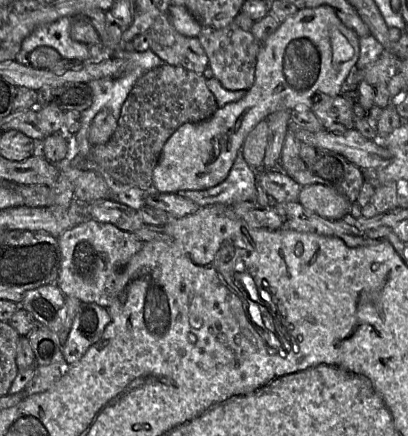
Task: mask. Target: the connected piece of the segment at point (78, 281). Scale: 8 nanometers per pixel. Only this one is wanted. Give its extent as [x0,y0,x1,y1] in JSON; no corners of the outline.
[56,219,144,308]

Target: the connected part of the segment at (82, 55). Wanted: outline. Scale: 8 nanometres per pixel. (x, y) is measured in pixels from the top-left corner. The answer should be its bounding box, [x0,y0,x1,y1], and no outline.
[19,17,91,60]

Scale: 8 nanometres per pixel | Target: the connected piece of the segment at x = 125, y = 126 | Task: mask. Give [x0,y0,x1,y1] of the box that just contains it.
[89,64,218,190]

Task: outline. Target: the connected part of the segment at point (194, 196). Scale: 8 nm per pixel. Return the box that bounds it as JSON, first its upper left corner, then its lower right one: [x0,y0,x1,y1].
[177,151,258,207]

